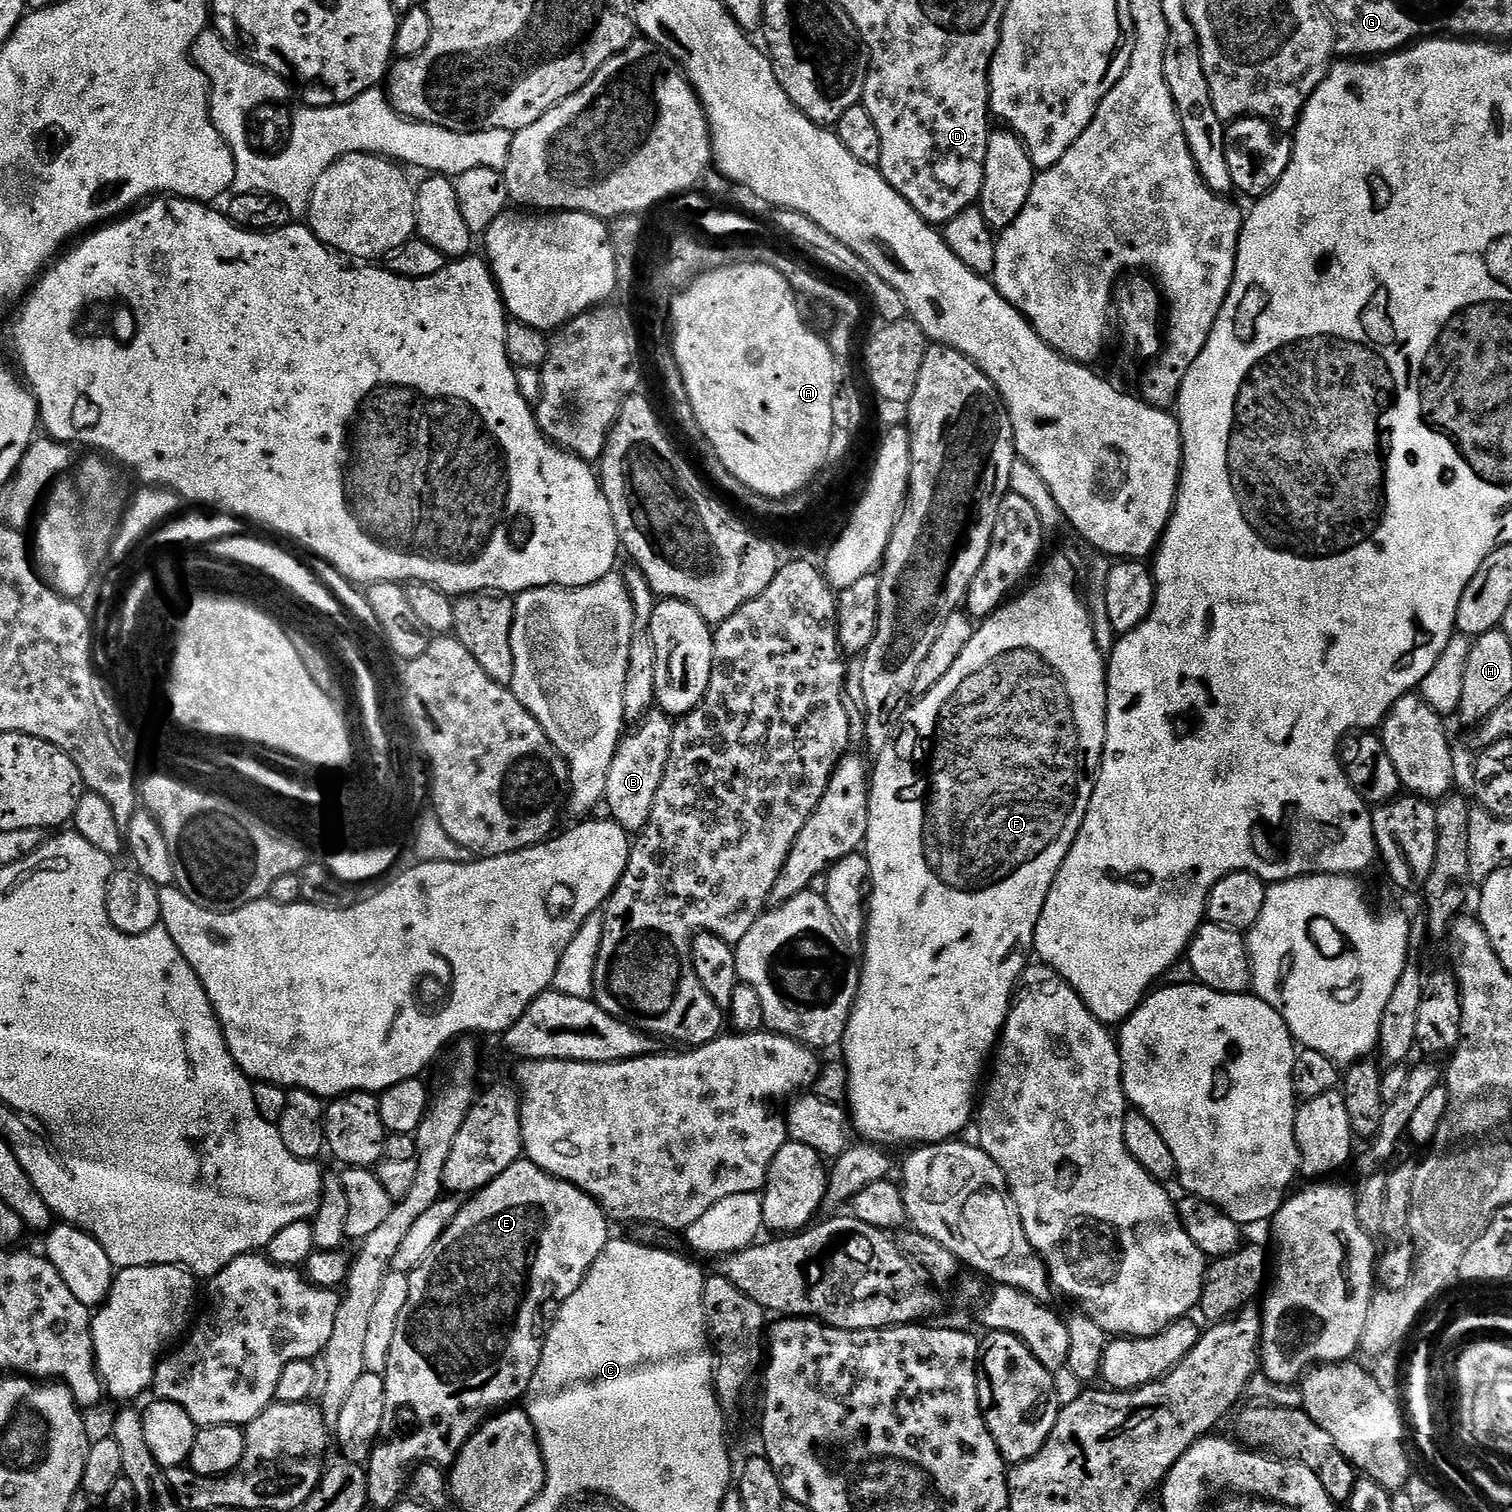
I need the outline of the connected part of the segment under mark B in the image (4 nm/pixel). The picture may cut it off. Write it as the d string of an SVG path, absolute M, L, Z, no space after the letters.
M653 708L641 722L621 737L610 775L606 782L605 804L610 806L611 819L629 834L638 834L648 825L653 810L654 797L665 776L666 762L669 761L670 745L673 742L675 725L671 717L659 708Z

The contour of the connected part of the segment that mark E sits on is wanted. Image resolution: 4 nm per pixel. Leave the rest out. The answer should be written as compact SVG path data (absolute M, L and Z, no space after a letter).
M526 1158L515 1160L494 1182L471 1197L472 1200L461 1203L460 1212L450 1222L448 1229L438 1238L434 1250L423 1260L413 1272L407 1273L408 1297L402 1314L398 1314L398 1326L394 1330L394 1342L390 1342L390 1354L383 1370L384 1385L386 1386L386 1414L382 1414L382 1430L380 1439L372 1448L372 1454L366 1461L368 1473L368 1502L374 1509L385 1508L391 1510L401 1499L406 1488L406 1481L410 1473L421 1464L437 1464L451 1466L455 1464L460 1451L466 1442L479 1430L481 1424L488 1419L493 1410L504 1410L517 1402L523 1401L528 1394L528 1387L534 1378L534 1370L538 1370L538 1362L542 1358L544 1339L556 1321L556 1311L578 1290L580 1283L586 1278L590 1266L602 1254L608 1245L610 1221L600 1207L582 1190L575 1188L570 1182L559 1180L551 1176L546 1170L534 1166Z

